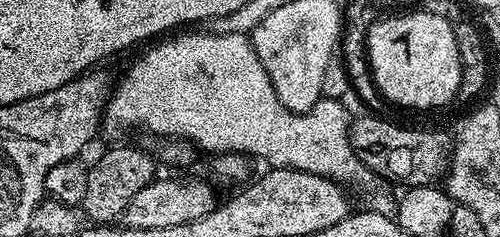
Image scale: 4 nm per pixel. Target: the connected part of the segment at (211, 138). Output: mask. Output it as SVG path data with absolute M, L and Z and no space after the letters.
M180 31L164 39L169 39L169 41L161 40L159 43L149 44L147 48L145 48L149 49L129 67L128 74L126 74L121 81L117 80L115 82L112 96L108 99L108 105L102 111L102 125L105 130L108 128L112 133L124 133L128 128L145 129L146 132L153 133L154 136L160 137L159 139L190 141L201 150L209 149L209 154L212 155L218 153L243 153L245 155L251 155L253 158L255 158L254 156L261 157L262 160L269 161L267 163L269 166L278 169L297 169L298 171L306 171L307 173L317 173L323 177L328 177L331 181L339 181L340 184L345 187L351 187L351 185L353 185L358 192L364 193L364 201L368 204L365 206L367 206L371 212L377 213L378 215L386 215L387 217L392 217L393 214L395 214L398 197L395 192L392 194L393 186L385 183L381 178L377 177L376 174L369 171L362 163L362 159L358 159L356 148L352 145L350 136L350 116L348 117L347 111L344 110L345 102L343 100L334 97L324 97L310 111L306 111L305 113L291 113L278 99L278 95L270 83L270 75L266 75L266 71L254 51L251 36L242 33L214 33L211 31L205 31L205 33L188 32L192 31Z

